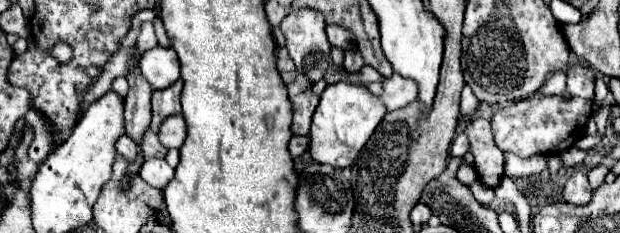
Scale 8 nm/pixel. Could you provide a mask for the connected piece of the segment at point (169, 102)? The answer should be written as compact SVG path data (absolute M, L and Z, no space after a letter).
M179 79L177 83L173 83L167 89L153 91L153 101L151 101L153 103L153 119L151 119L151 129L153 131L159 129L159 125L165 117L181 113L181 101L179 101L181 87L183 87L183 81Z

